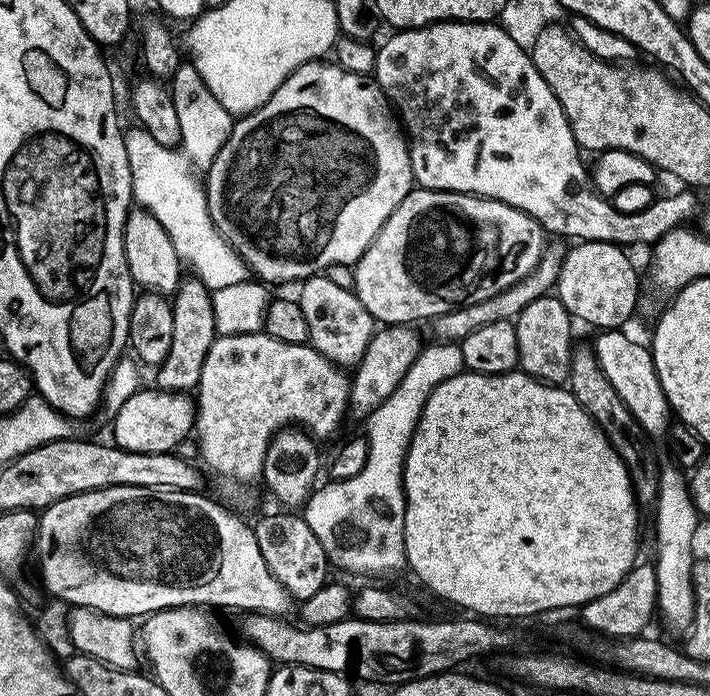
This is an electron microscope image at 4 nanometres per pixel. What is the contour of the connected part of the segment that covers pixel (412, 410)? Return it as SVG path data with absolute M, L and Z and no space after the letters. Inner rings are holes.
M432 342L432 345L421 347L412 365L406 370L402 382L394 386L394 394L382 402L382 406L366 417L368 432L368 457L366 466L354 474L354 478L332 480L325 488L317 487L308 498L302 509L304 521L314 530L314 538L322 542L322 550L326 550L329 565L345 568L348 572L392 572L395 568L404 568L404 459L412 441L414 430L420 421L424 404L430 394L442 382L454 378L465 371L464 359L459 343L446 344Z

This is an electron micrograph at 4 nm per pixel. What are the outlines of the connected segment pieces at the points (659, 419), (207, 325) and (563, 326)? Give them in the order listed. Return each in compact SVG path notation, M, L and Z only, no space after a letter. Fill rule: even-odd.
M600 330L595 333L594 351L598 366L602 366L602 374L606 374L606 379L610 386L614 386L618 398L626 402L626 410L630 410L630 414L638 418L638 426L642 426L645 434L649 438L663 437L670 423L670 409L666 394L662 390L662 382L658 382L652 353L647 343L639 344L626 333L624 330Z
M195 278L181 279L179 288L171 301L174 314L174 342L170 346L170 354L158 366L160 372L156 376L155 387L166 392L188 392L195 389L200 382L202 362L206 362L206 354L210 354L210 346L218 335L215 326L214 306L208 287Z
M549 294L542 298L534 298L522 314L515 318L516 337L518 338L519 371L546 384L563 385L570 374L572 361L572 324L574 317L568 313L566 306L562 306L560 297Z

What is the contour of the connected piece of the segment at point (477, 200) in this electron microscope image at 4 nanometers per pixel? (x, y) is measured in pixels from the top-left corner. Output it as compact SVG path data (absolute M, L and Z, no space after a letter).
M416 186L406 194L406 198L402 198L402 202L398 202L398 206L390 214L390 218L386 218L382 230L376 235L372 245L364 251L362 258L356 261L354 265L356 276L354 291L357 298L362 302L362 306L366 306L366 310L370 310L372 319L381 325L411 325L416 322L412 320L428 322L431 321L433 316L441 316L462 306L474 306L474 302L482 302L486 298L494 298L494 294L514 286L514 282L526 278L526 274L530 274L530 270L534 270L534 266L538 266L545 247L546 233L544 227L530 214L526 214L514 206L504 204L500 200L489 200L486 196L474 196L471 192L439 192L433 188Z

